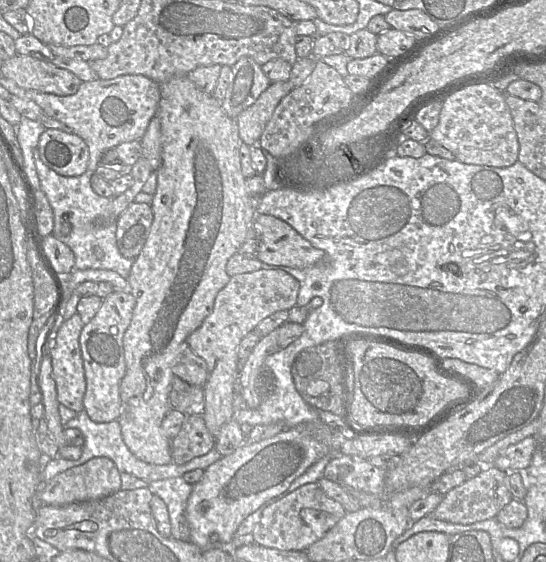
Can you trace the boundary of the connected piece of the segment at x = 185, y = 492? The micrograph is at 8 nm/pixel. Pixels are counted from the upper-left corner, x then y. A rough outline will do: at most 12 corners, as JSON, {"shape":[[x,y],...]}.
{"shape":[[183,477],[148,485],[168,508],[171,537],[189,541],[186,506],[193,490]]}

